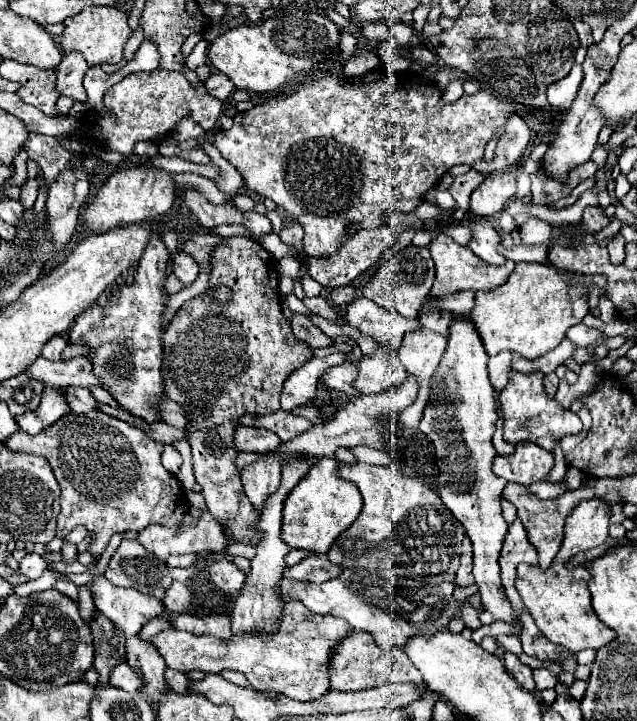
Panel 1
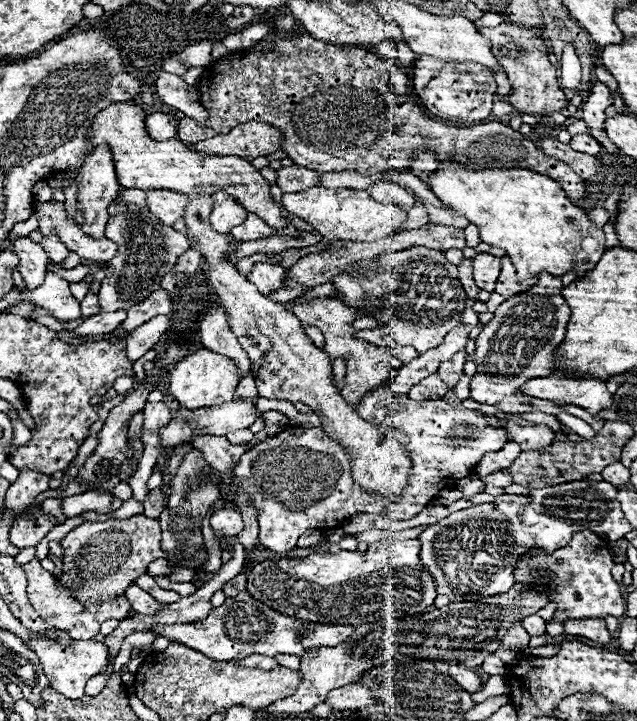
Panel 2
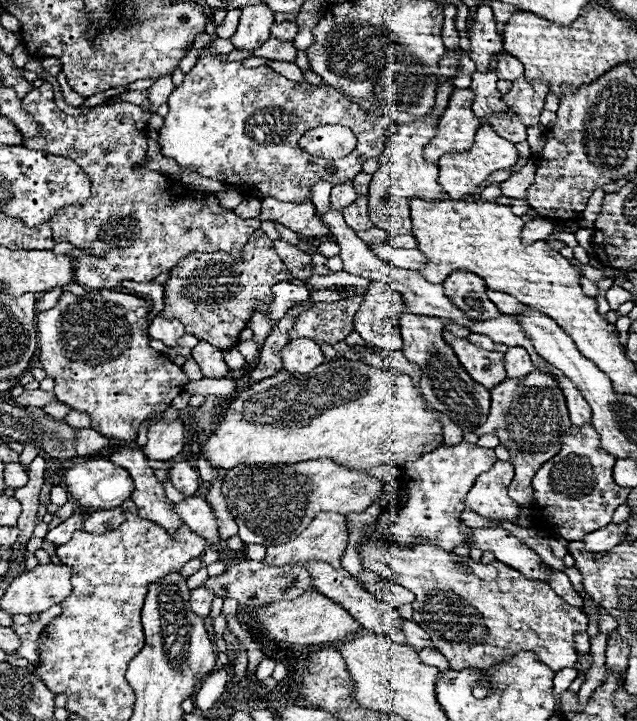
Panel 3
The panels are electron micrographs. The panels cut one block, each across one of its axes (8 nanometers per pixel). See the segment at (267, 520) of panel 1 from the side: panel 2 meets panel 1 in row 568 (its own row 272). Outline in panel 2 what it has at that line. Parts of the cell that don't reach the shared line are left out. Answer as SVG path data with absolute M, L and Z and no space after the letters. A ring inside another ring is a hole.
M254 264L250 276L246 276L262 294L278 290L284 282L284 268L272 264Z

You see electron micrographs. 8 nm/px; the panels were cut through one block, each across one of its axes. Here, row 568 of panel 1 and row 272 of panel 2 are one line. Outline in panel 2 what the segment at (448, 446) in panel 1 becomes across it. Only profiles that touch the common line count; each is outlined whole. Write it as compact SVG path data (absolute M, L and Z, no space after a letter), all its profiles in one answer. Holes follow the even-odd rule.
M482 252L474 258L474 280L476 280L476 286L480 290L486 290L486 292L494 292L494 284L498 280L498 272L500 272L500 258L488 254L488 252Z

